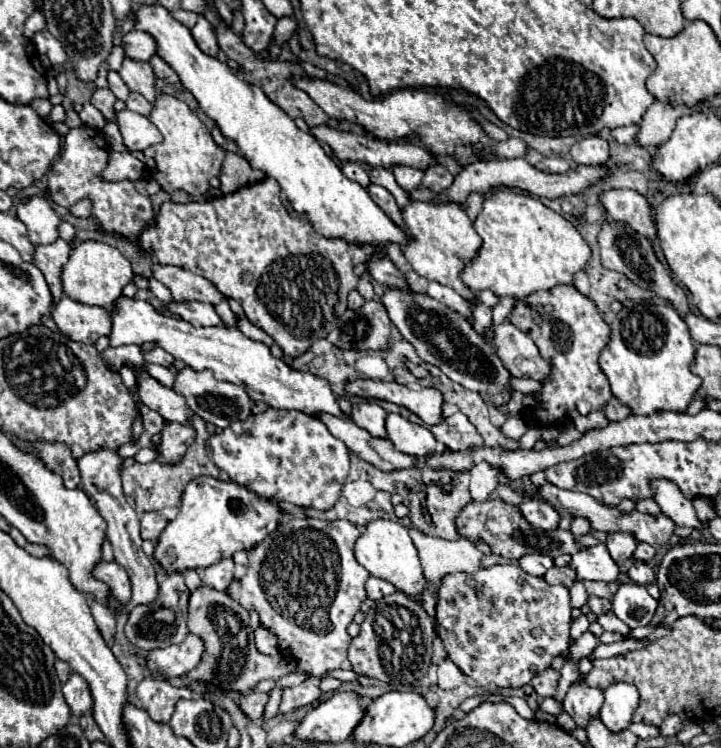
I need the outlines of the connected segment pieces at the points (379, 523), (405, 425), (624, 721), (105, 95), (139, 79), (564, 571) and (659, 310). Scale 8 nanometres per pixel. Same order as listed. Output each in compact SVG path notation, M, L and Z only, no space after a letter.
M386 518L370 520L366 524L364 532L360 534L360 538L356 540L354 554L356 554L356 560L372 576L378 576L378 578L392 582L400 592L404 592L408 596L418 596L426 588L426 578L422 572L422 562L418 558L418 550L408 534L408 528L398 524L398 522L392 522Z
M388 414L386 430L388 430L388 440L392 440L392 444L400 452L412 456L428 456L436 450L434 434L426 426L410 422L400 414Z
M616 682L604 690L604 704L600 708L600 720L612 732L620 732L630 726L632 714L638 708L638 690L626 682Z
M96 90L94 96L92 96L92 104L104 114L106 122L114 122L116 120L114 102L116 102L116 96L110 90Z
M126 58L122 68L118 70L118 74L132 92L138 92L148 102L154 102L154 98L156 98L154 80L156 80L156 76L154 76L154 68L148 62L138 62L138 60Z
M554 566L554 568L550 568L550 570L544 574L544 580L546 580L548 584L562 584L562 586L566 586L566 588L572 588L572 584L574 584L578 578L576 578L574 570L570 570L570 566L564 566L564 568Z
M670 304L624 306L610 330L610 342L600 354L600 368L610 380L612 394L630 406L634 414L654 414L658 410L684 412L702 380L690 372L696 348L678 312Z

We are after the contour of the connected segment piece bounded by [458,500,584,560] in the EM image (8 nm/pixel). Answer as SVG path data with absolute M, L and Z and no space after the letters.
M486 500L486 502L472 502L468 504L460 516L458 516L458 528L460 534L466 536L470 542L478 542L482 538L490 548L492 554L504 556L504 558L522 558L526 554L546 554L550 558L556 558L560 554L576 554L578 550L584 550L584 546L578 542L578 538L568 530L538 530L522 518L522 512L516 506L510 506L502 500Z

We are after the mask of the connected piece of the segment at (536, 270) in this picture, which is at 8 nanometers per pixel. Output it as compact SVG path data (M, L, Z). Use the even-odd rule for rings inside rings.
M510 190L484 198L474 230L482 238L482 246L460 274L462 282L474 292L492 290L496 296L524 298L558 284L572 284L572 276L584 270L590 258L588 244L570 222L546 208L538 198Z

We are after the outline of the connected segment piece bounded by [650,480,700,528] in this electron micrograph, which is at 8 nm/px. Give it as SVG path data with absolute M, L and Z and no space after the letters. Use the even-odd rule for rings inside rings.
M658 480L650 482L650 486L654 486L654 502L676 522L676 526L700 528L700 520L696 518L692 504L688 504L688 498L678 490L678 486L674 486L674 482Z

